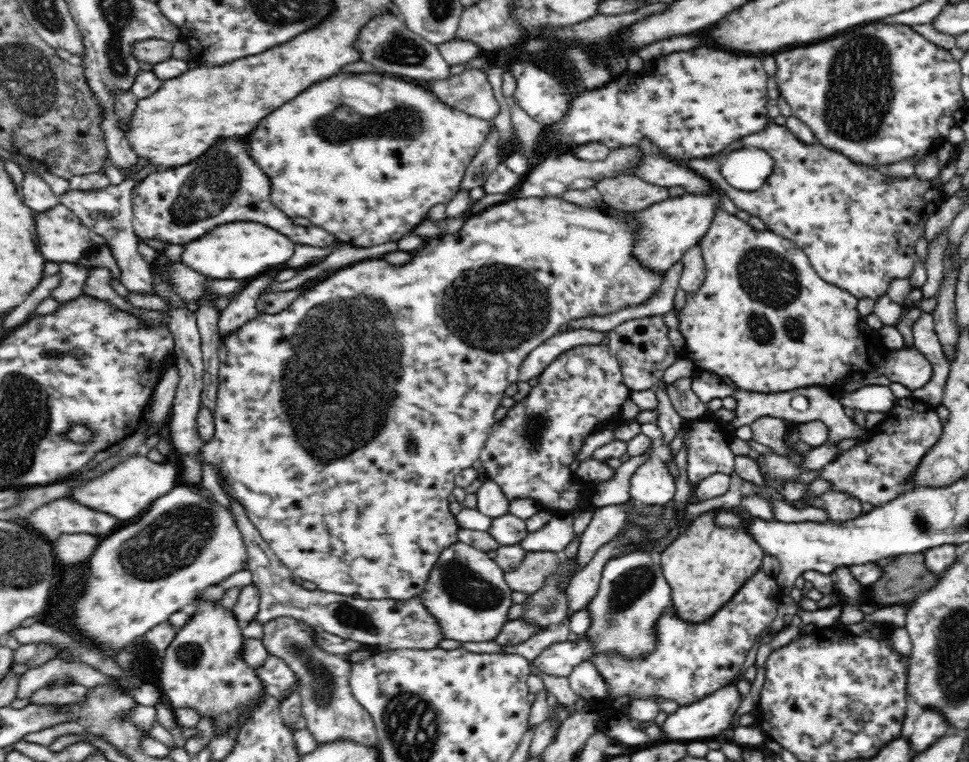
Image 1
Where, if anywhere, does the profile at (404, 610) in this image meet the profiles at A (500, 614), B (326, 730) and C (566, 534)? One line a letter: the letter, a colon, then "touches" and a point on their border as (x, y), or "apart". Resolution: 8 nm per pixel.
A: touches (433, 615)
B: touches (291, 617)
C: apart

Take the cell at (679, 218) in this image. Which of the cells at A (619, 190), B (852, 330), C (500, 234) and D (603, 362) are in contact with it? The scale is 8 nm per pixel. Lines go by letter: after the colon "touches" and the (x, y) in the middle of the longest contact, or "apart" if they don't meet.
A: touches (654, 204)
B: touches (710, 227)
C: touches (634, 246)
D: apart

